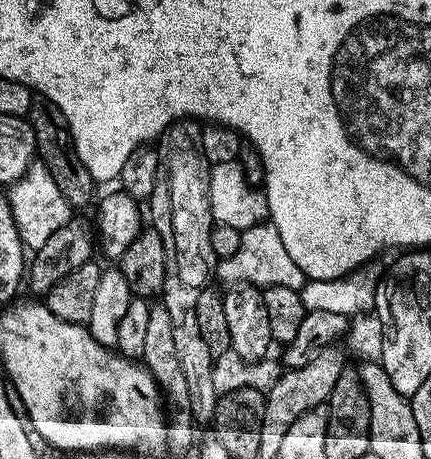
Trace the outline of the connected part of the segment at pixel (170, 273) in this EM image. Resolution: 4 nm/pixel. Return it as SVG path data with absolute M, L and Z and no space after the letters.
M181 119L175 120L169 126L162 131L162 134L159 136L157 140L155 151L157 153L157 171L155 175L155 185L153 187L153 193L148 198L148 205L150 205L150 215L148 211L148 217L150 217L153 221L152 227L153 230L157 231L161 235L161 240L164 241L165 247L165 279L164 285L162 286L162 290L160 292L160 301L165 305L165 308L168 309L168 313L171 314L171 320L173 319L184 319L186 315L192 315L192 319L194 321L199 321L199 317L196 314L196 304L197 298L200 297L200 293L203 289L208 285L209 279L208 275L212 273L212 267L208 265L208 259L206 255L209 257L213 254L211 249L210 237L211 237L211 229L214 224L214 220L211 213L211 204L212 204L212 189L210 193L210 170L212 170L212 164L207 157L206 153L202 150L203 142L202 142L202 127L201 124L197 120L192 119Z

